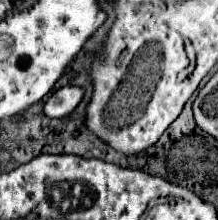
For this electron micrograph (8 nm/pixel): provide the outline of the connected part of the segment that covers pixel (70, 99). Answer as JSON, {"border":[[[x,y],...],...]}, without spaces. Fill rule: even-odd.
{"border":[[[66,85],[58,91],[54,91],[48,101],[44,103],[44,115],[54,119],[54,117],[64,117],[68,113],[74,111],[74,107],[82,101],[82,95],[84,91],[80,87],[72,87],[72,85]]]}

